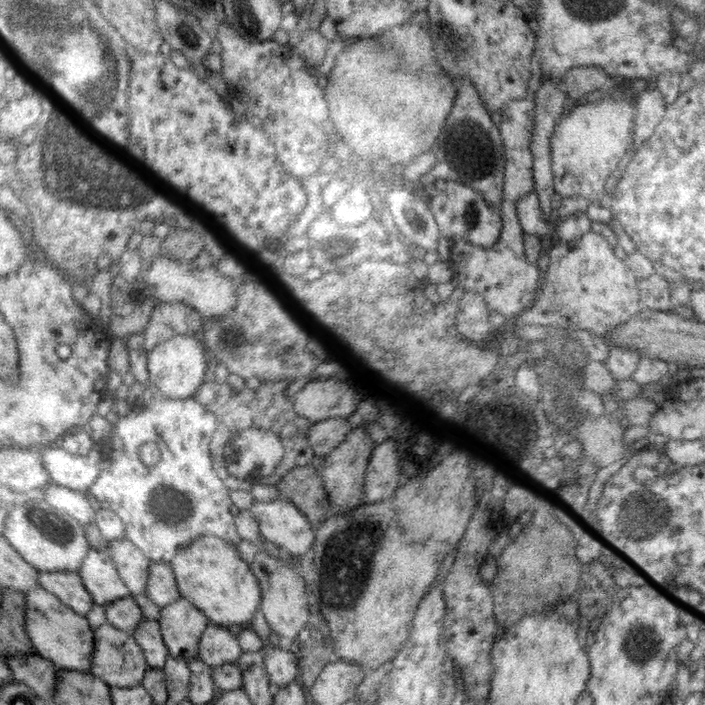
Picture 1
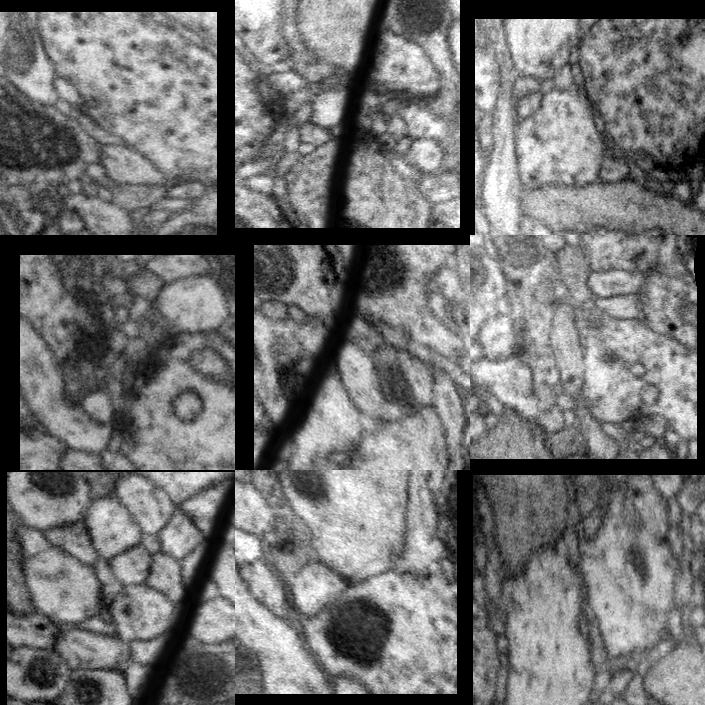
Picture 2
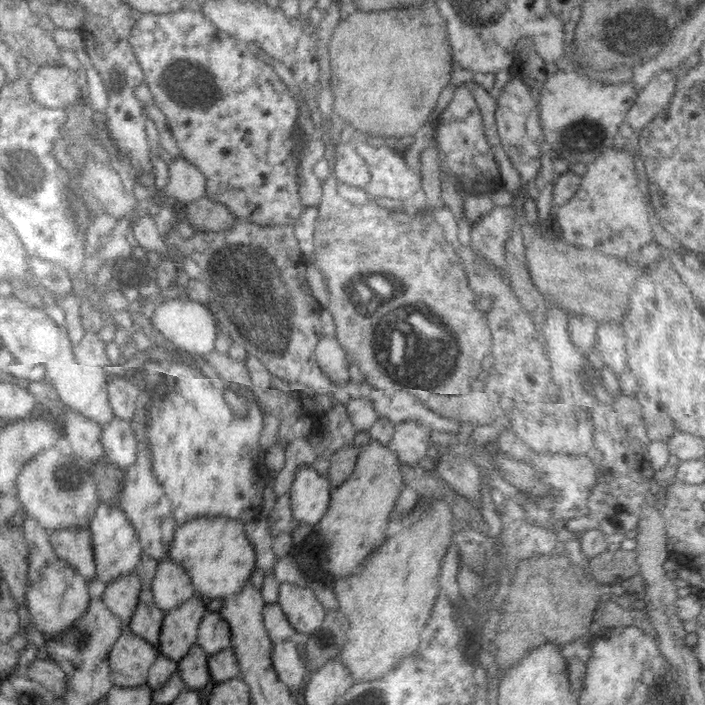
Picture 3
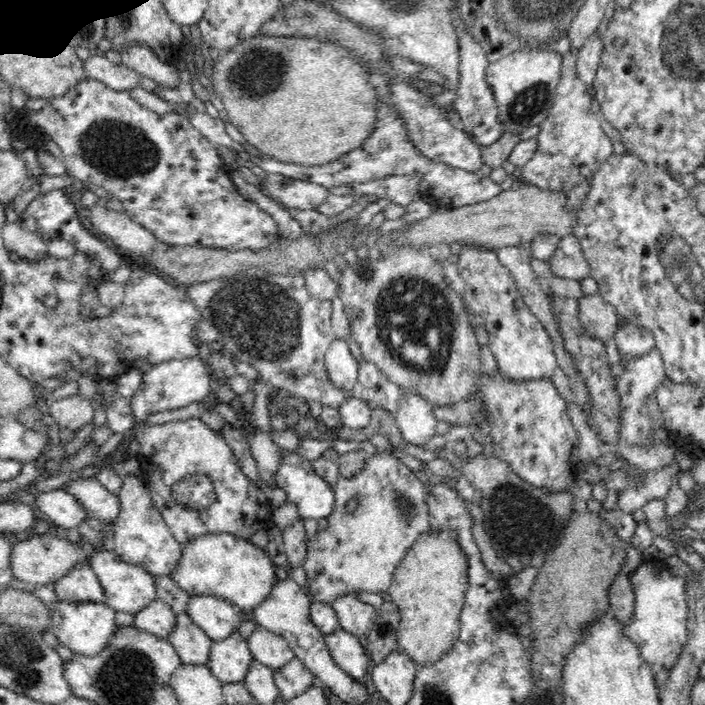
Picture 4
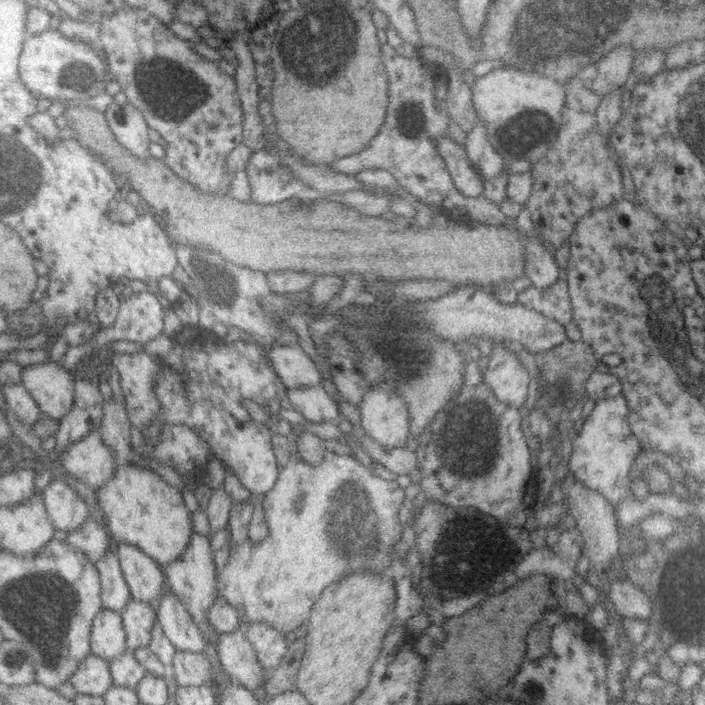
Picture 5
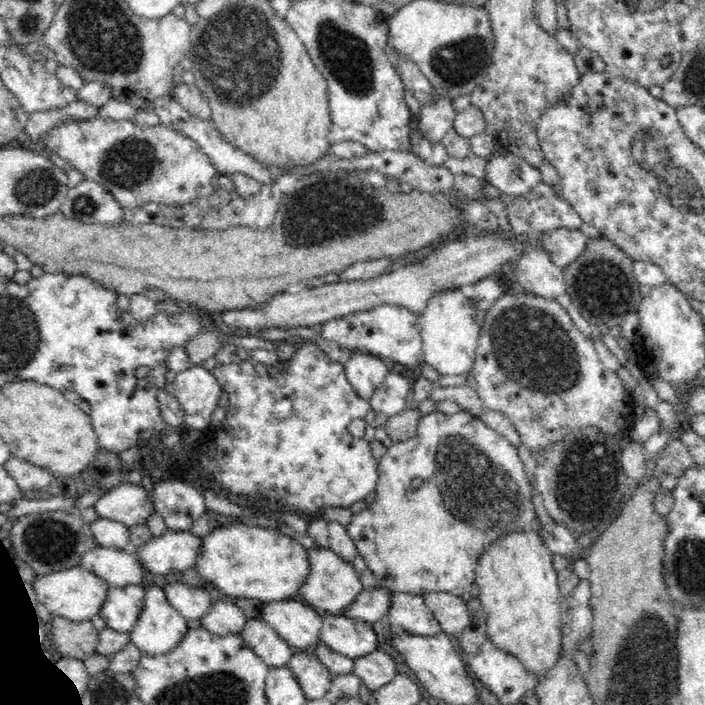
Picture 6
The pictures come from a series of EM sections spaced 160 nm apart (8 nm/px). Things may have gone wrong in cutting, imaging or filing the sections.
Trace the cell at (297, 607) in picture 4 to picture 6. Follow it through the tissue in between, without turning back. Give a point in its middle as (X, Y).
(332, 586)

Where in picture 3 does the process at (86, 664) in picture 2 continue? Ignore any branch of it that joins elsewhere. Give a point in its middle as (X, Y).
(45, 672)

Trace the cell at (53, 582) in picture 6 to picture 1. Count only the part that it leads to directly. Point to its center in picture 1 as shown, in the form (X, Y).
(50, 540)

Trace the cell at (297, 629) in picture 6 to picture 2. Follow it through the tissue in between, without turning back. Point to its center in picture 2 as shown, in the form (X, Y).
(180, 537)

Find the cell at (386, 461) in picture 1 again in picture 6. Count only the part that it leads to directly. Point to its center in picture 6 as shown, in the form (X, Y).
(451, 329)

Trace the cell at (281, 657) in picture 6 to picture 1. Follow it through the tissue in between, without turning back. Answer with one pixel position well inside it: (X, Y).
(148, 635)

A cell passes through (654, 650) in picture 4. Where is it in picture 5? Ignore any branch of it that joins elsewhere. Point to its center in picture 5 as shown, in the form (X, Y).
(567, 697)

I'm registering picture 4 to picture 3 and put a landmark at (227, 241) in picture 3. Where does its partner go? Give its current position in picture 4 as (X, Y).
(220, 279)

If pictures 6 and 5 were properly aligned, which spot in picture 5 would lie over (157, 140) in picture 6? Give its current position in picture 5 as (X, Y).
(205, 88)

